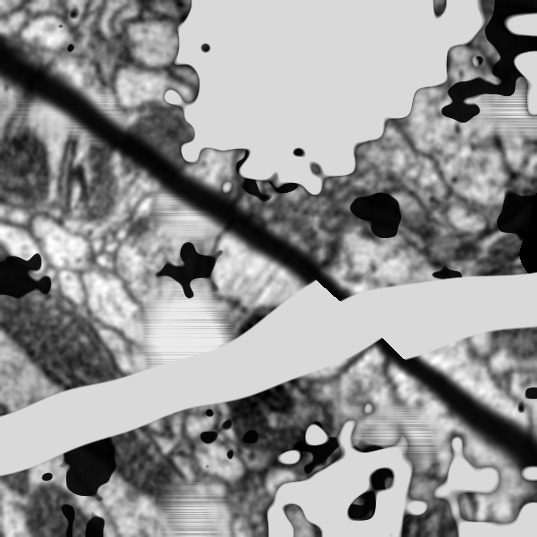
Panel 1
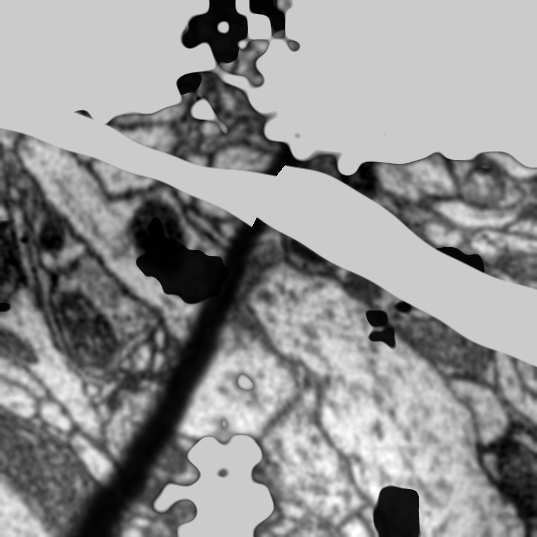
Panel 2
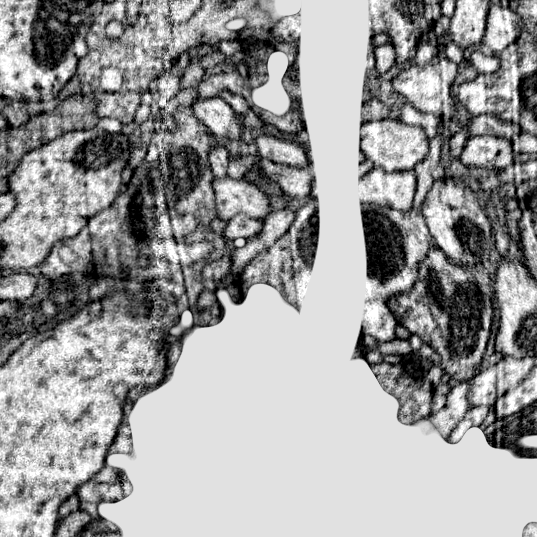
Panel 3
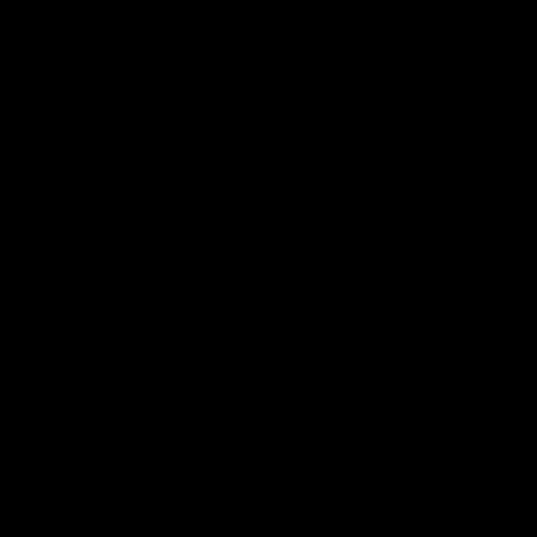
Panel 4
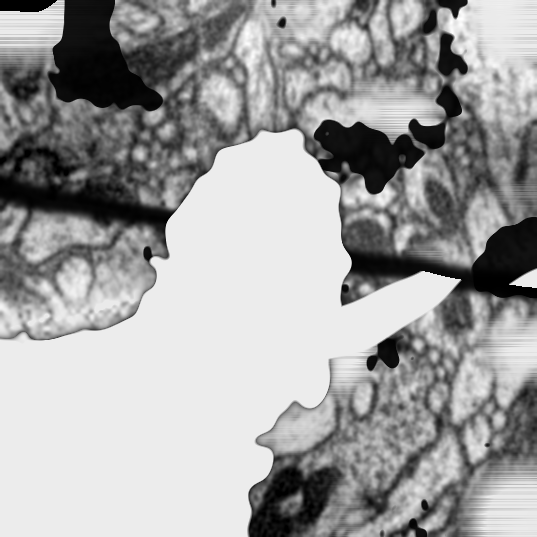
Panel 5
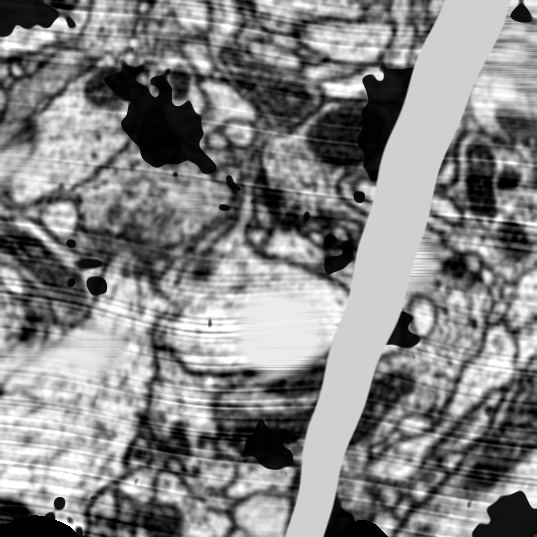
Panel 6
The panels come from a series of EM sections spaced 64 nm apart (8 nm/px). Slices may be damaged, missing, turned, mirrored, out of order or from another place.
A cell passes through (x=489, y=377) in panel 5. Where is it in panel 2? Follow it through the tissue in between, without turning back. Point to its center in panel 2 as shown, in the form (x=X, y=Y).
(x=13, y=373)

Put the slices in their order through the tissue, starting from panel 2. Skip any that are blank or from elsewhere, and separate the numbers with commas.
2, 3, 1, 6, 5

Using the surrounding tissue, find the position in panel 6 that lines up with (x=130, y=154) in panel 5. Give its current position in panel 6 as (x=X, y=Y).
(x=122, y=49)

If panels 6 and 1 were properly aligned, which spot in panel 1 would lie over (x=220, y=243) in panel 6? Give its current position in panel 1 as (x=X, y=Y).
(x=281, y=227)

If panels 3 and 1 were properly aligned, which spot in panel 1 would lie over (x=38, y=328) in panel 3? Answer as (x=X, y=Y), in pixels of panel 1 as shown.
(x=431, y=249)

